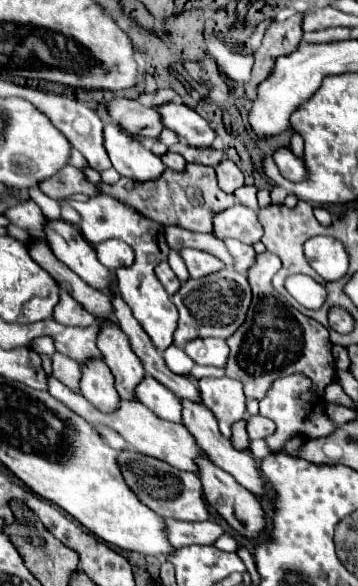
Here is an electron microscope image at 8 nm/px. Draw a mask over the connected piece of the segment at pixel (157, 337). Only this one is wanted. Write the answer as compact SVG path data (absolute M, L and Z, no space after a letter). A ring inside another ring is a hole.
M98 194L94 198L90 198L88 202L74 202L72 198L66 198L66 202L80 214L80 232L84 234L84 238L90 244L96 245L108 238L120 238L134 248L134 252L136 252L134 264L130 268L116 270L116 276L118 276L116 288L118 288L122 300L130 306L134 318L140 322L140 326L150 336L152 344L160 352L164 352L172 344L172 334L176 330L176 320L178 320L178 310L172 304L170 296L166 294L164 286L160 284L160 280L156 278L156 272L154 272L154 268L160 262L164 262L170 252L166 238L164 238L164 228L158 226L156 222L136 214L134 208L130 208L106 194Z

